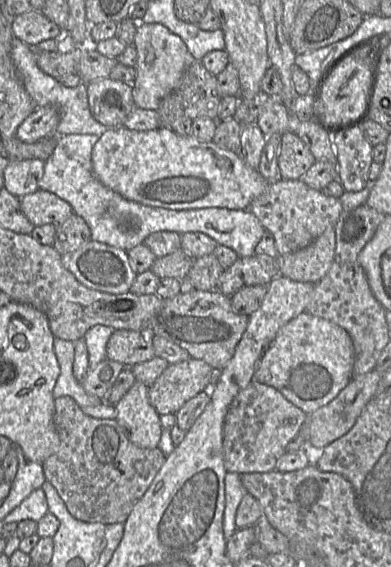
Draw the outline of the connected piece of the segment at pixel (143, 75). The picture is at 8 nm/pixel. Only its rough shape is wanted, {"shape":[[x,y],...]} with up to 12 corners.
{"shape":[[160,23],[135,33],[135,107],[156,110],[196,60]]}

